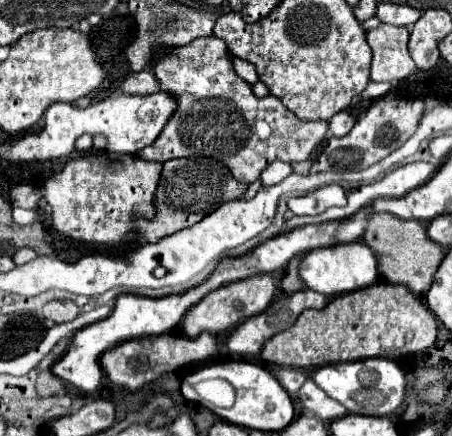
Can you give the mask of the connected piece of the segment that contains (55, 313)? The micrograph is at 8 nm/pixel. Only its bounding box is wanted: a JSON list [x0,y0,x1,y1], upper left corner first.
[43,300,79,324]

